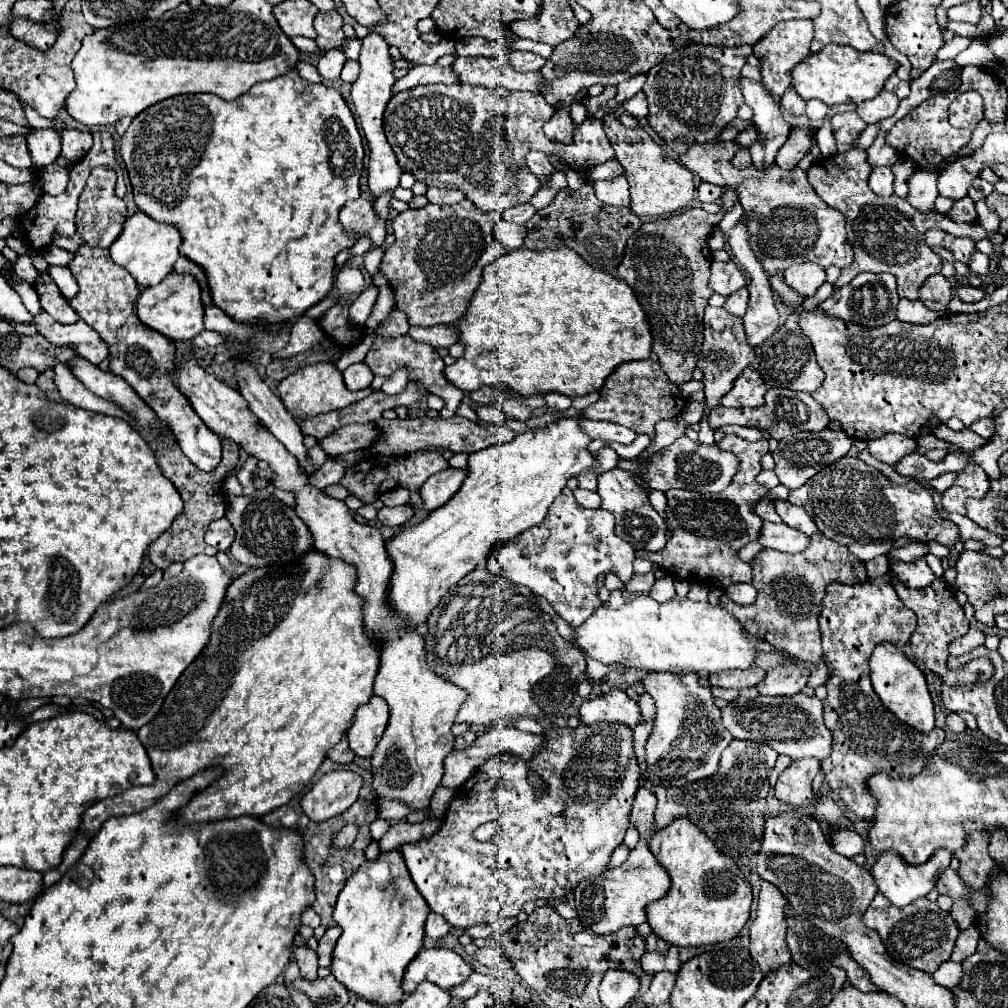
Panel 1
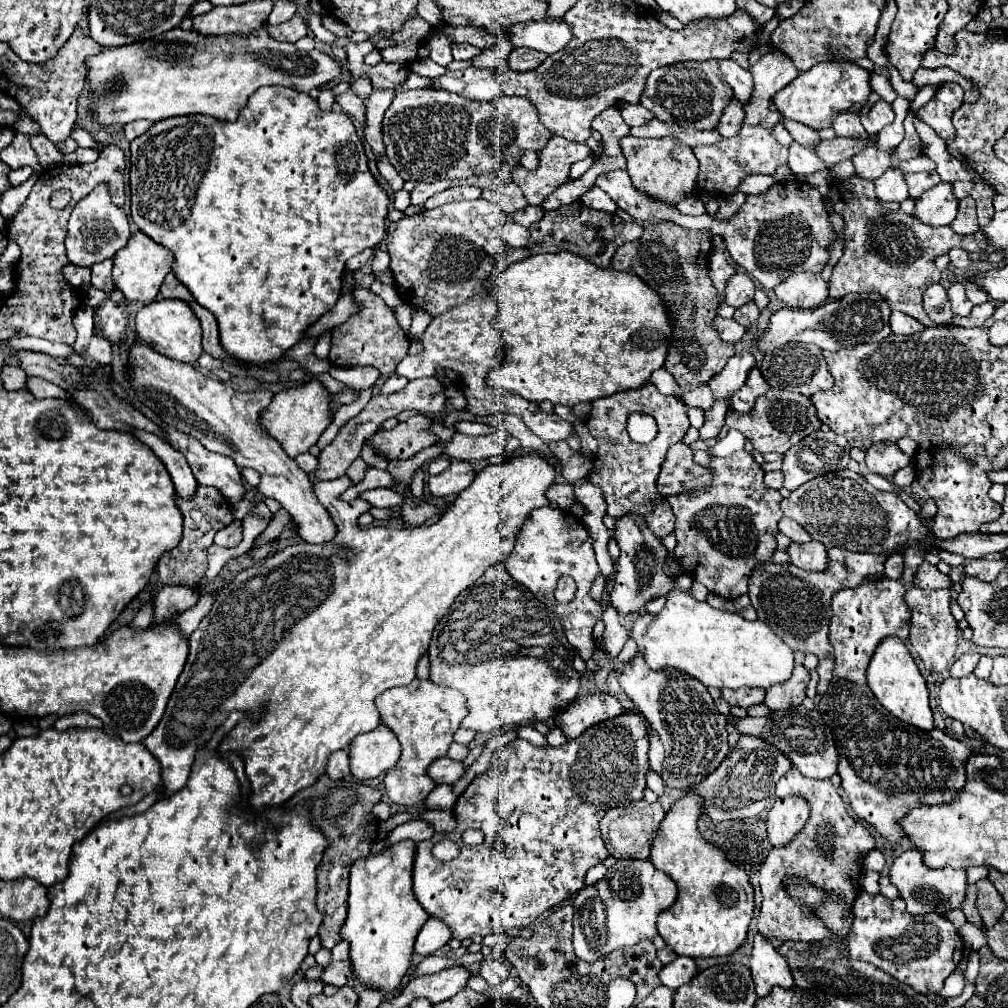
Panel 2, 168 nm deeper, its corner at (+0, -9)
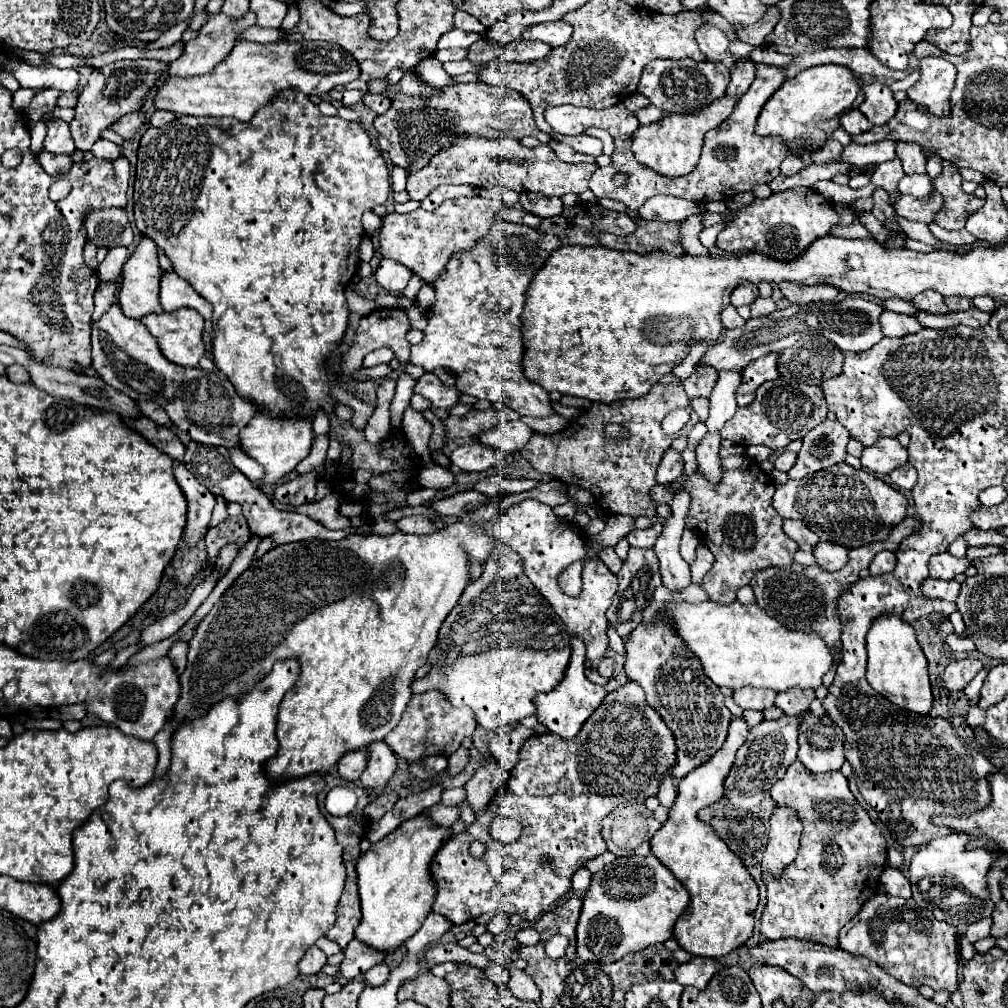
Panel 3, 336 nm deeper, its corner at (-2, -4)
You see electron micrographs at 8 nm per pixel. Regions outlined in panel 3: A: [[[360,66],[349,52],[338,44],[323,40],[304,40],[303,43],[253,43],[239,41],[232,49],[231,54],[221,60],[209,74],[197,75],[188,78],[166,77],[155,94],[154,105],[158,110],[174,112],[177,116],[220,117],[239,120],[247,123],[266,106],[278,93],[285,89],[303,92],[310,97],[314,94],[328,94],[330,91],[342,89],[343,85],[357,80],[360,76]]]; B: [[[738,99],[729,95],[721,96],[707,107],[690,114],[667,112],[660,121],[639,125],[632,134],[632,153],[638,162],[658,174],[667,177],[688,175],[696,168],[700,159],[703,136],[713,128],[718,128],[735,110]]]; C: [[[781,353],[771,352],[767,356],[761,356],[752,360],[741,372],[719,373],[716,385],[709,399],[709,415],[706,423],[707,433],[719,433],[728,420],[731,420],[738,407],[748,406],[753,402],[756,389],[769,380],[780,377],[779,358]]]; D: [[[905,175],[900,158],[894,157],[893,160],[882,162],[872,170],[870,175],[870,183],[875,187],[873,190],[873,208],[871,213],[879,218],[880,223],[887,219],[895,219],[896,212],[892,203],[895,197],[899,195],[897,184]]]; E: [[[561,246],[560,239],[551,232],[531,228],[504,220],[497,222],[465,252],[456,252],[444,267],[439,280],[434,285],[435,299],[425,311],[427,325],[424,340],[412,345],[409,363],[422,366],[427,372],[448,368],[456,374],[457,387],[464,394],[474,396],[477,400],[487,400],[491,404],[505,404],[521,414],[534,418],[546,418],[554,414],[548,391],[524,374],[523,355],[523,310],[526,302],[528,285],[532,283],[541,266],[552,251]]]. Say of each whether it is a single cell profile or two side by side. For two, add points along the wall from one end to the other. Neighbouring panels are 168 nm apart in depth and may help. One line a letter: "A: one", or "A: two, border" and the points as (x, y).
A: one
B: one
C: two, border (741, 372), (739, 385), (735, 390), (735, 402), (739, 406)
D: two, border (875, 187), (879, 186), (887, 192), (888, 201), (891, 204)
E: one

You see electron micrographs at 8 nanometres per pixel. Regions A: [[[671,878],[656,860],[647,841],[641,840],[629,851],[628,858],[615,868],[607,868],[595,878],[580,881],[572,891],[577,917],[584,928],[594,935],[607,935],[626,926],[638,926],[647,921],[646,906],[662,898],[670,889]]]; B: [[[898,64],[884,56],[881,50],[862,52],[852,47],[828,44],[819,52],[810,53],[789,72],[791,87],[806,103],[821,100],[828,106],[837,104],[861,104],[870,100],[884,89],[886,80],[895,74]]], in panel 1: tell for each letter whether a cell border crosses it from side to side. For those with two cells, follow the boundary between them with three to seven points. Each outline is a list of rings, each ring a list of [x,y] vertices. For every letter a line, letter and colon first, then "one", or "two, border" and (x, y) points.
A: one
B: one

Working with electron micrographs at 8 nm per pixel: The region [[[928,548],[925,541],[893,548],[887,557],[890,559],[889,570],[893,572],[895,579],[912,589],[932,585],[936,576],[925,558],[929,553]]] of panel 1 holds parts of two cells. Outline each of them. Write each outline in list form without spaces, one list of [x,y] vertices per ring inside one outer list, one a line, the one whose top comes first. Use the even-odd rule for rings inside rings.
[[[917,541],[893,548],[887,557],[890,561],[914,562],[918,558],[926,557],[929,553],[928,548],[929,546],[925,541]]]
[[[925,557],[914,562],[890,561],[889,570],[895,579],[900,580],[907,588],[921,589],[933,584],[936,576]]]

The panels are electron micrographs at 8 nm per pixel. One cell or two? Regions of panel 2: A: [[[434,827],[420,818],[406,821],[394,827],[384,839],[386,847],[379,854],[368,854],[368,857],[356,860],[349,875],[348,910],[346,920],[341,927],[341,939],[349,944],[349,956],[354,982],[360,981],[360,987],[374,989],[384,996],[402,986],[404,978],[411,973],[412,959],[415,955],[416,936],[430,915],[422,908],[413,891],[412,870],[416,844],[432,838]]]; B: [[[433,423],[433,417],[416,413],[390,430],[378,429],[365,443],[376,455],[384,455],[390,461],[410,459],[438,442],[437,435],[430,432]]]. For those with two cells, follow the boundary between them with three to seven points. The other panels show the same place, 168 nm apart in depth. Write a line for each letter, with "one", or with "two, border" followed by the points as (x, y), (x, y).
A: two, border (415, 844), (411, 840), (406, 839), (387, 845)
B: one

